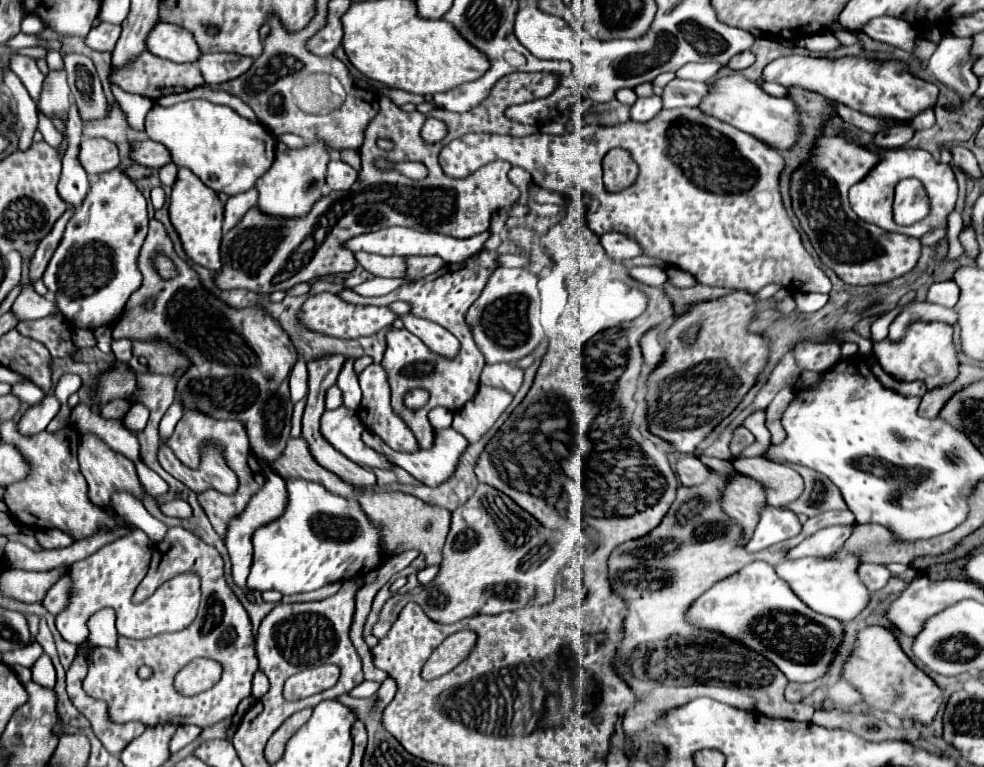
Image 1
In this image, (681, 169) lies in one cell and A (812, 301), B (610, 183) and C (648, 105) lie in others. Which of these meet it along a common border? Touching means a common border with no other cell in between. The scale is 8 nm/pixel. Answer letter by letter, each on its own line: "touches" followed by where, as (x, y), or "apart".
A: touches (811, 292)
B: touches (633, 161)
C: touches (647, 120)

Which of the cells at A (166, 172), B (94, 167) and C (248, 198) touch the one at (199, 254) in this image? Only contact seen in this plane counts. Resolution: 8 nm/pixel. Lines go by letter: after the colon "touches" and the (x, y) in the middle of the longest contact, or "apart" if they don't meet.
A: touches (176, 177)
B: apart
C: touches (222, 220)

